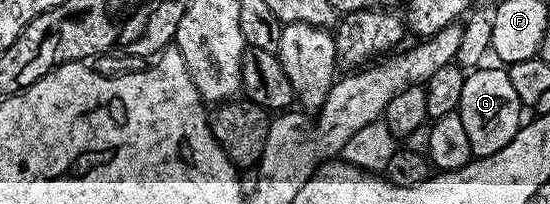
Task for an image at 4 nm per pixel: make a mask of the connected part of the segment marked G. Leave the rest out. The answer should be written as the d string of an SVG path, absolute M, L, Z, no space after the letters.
M479 66L465 75L465 90L461 90L458 114L465 134L469 134L469 146L476 157L492 156L504 148L520 130L519 95L509 82L509 74L502 67Z

